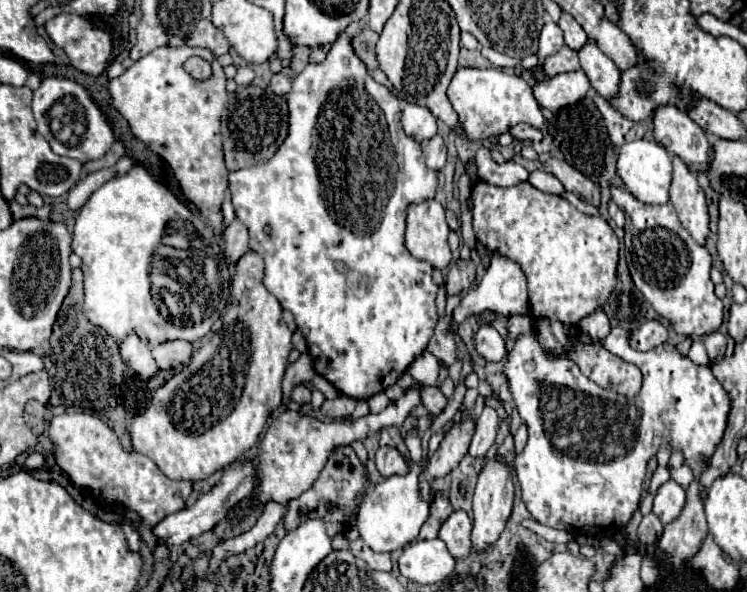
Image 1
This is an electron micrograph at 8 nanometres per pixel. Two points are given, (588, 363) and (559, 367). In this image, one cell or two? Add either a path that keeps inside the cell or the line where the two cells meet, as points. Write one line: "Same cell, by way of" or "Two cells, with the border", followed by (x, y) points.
Two cells, with the border (536, 336), (540, 348), (546, 354), (553, 357), (570, 358), (570, 360), (573, 360), (578, 365), (584, 376), (593, 380), (598, 386), (616, 392)

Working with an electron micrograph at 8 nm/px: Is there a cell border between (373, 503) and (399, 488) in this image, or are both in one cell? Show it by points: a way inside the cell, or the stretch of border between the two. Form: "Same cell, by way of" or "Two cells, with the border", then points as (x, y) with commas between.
Same cell, by way of (385, 494)

